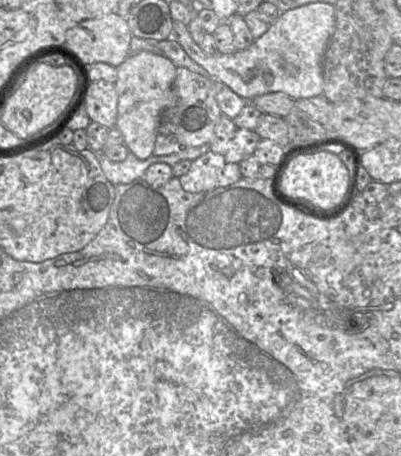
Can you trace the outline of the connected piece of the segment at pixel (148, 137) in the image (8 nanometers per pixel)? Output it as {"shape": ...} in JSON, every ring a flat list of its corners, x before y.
{"shape":[[148,51,129,54,117,67,115,88,118,106,115,127,121,132,129,152,138,159,153,155,161,115,171,103,171,89,176,72,177,67,170,59]]}

